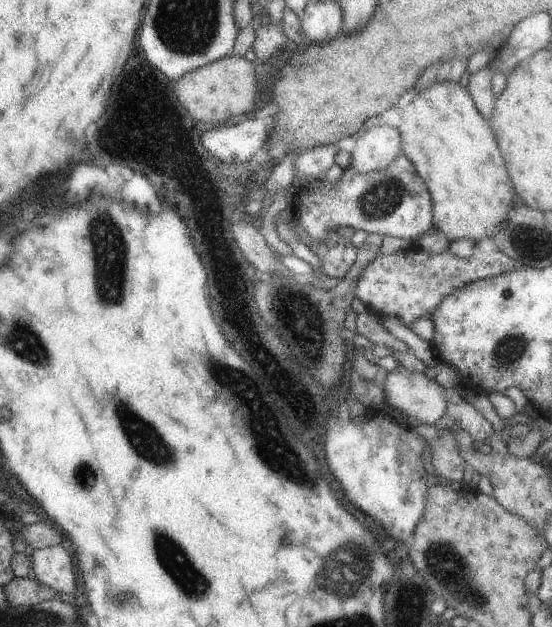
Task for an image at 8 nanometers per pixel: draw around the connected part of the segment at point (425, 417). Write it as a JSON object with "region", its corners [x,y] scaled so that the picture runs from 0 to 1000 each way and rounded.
{"region":[[[730,585],[699,593],[688,606],[694,644],[764,675],[786,675],[804,659],[812,632],[786,603],[741,593]]]}

